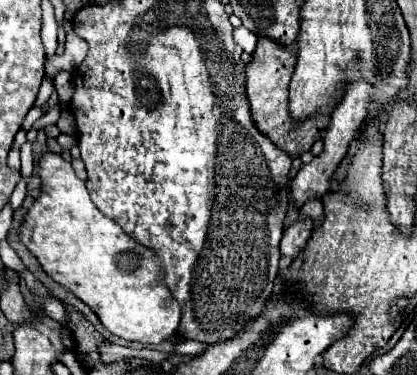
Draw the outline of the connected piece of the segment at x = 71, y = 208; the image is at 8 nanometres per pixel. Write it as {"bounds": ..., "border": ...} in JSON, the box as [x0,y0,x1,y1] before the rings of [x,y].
{"bounds":[19,152,181,346],"border":[[[43,152],[39,158],[39,176],[41,176],[41,194],[27,210],[23,224],[19,228],[19,238],[27,250],[37,258],[41,268],[63,288],[73,292],[81,302],[85,302],[101,320],[101,324],[115,336],[141,342],[145,346],[159,344],[171,336],[181,320],[181,308],[171,296],[169,288],[159,280],[159,264],[153,250],[137,244],[105,214],[97,210],[91,202],[85,182],[75,174],[69,160],[63,160],[59,154]]]}

